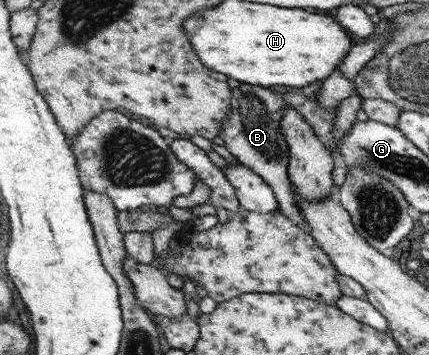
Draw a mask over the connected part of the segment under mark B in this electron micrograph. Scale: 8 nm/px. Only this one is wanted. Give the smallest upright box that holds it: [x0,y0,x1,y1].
[218,83,334,233]

